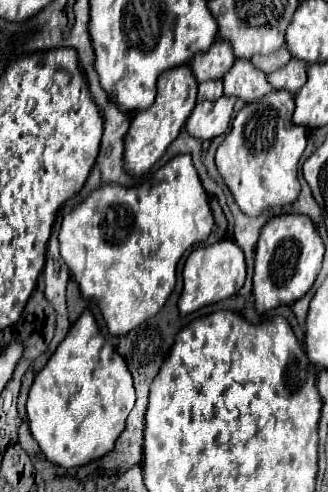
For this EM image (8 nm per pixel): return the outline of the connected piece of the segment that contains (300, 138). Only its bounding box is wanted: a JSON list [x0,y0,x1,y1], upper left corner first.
[216,91,306,215]

